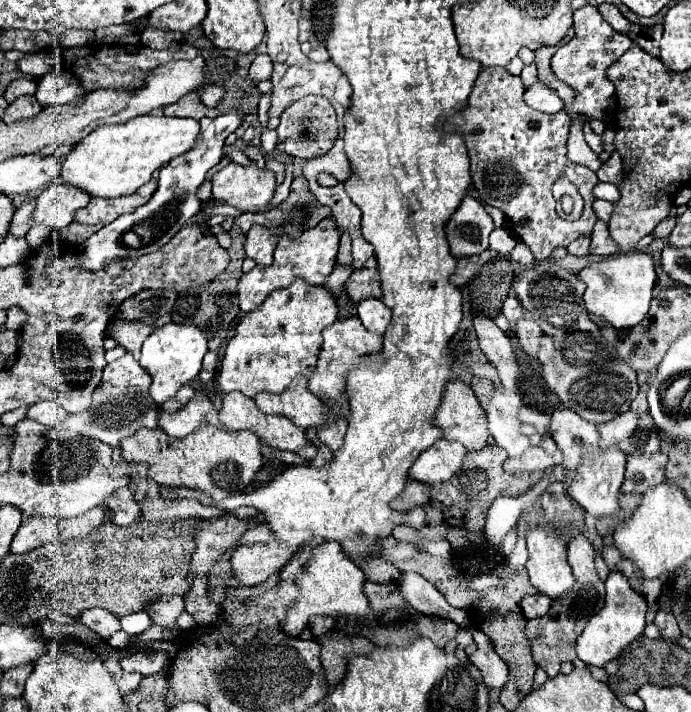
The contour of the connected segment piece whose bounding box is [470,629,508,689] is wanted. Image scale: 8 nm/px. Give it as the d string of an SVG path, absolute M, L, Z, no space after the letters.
M472 629L472 635L474 635L474 641L476 641L478 649L476 649L476 653L470 655L470 663L480 669L484 685L488 689L492 689L492 687L502 689L506 679L508 679L508 665L498 657L490 639L482 631Z

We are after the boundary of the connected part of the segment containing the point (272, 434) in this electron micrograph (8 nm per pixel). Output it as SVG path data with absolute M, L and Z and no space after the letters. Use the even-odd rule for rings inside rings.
M232 391L232 393L226 393L224 395L224 401L222 401L222 409L220 409L220 421L224 423L224 427L228 431L242 431L242 429L248 429L252 433L256 433L264 443L268 443L270 447L276 447L276 449L284 449L284 451L298 451L300 447L304 447L308 443L306 439L306 431L302 427L296 427L288 417L284 415L264 415L258 411L256 403L252 397L246 397L244 393L238 393L238 391Z

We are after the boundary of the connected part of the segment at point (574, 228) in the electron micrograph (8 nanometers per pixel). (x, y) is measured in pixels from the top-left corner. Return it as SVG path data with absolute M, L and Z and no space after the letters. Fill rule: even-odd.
M490 67L484 69L470 93L468 105L464 111L456 113L446 121L446 131L456 131L464 137L468 155L470 155L470 173L472 173L472 183L480 195L480 199L486 205L498 207L506 213L506 217L512 221L514 233L518 235L520 241L524 241L530 251L534 253L536 261L544 261L550 257L550 253L556 247L568 247L578 237L590 237L592 227L596 223L596 213L592 211L592 203L596 201L594 187L598 183L598 177L594 171L588 171L587 167L580 167L574 163L568 163L566 159L566 139L568 139L568 127L570 127L570 117L564 111L558 111L556 115L540 113L532 107L528 107L522 99L524 95L524 85L518 77L506 73L504 67ZM566 173L566 177L578 187L578 191L584 197L584 215L578 221L566 221L556 215L556 205L552 197L552 185L558 175Z

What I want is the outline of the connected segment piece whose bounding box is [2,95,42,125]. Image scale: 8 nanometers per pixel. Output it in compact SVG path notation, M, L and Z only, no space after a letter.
M24 95L24 97L18 97L12 105L8 105L6 113L4 113L4 123L16 123L20 119L28 119L32 115L36 115L40 111L40 103L36 101L34 95Z

